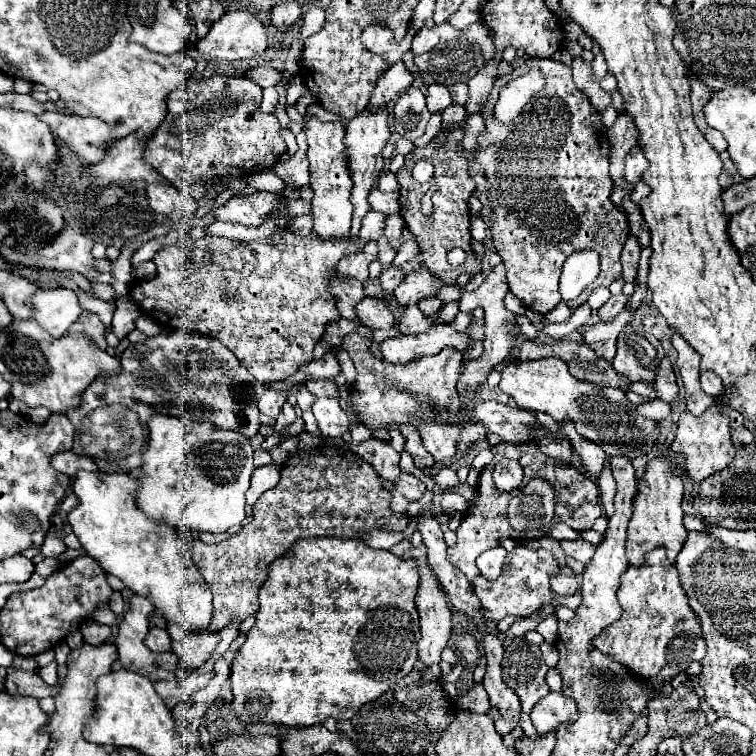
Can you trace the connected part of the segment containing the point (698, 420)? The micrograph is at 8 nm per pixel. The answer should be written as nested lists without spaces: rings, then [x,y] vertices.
[[[713,406],[713,410],[707,410],[701,416],[693,416],[689,412],[683,412],[677,424],[677,434],[675,440],[671,442],[669,450],[677,456],[681,456],[681,470],[693,480],[693,482],[703,482],[715,472],[721,472],[735,454],[731,436],[729,436],[729,420],[725,414],[721,414],[719,406]]]

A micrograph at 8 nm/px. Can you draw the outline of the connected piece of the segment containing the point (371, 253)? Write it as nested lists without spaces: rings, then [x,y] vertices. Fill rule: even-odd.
[[[367,242],[365,248],[357,254],[347,254],[339,260],[339,264],[335,266],[339,278],[347,278],[347,276],[353,276],[357,278],[359,282],[365,282],[369,272],[367,272],[367,266],[377,258],[377,244],[375,242]]]

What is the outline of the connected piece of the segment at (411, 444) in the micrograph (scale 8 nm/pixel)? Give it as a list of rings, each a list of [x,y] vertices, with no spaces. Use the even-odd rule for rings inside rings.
[[[359,326],[355,332],[349,332],[344,336],[341,347],[345,348],[357,368],[357,380],[349,386],[349,400],[355,408],[355,412],[361,416],[361,424],[367,428],[391,428],[395,426],[403,438],[405,438],[405,450],[413,456],[415,466],[425,470],[433,466],[433,456],[423,448],[419,428],[411,426],[411,416],[421,418],[421,422],[439,422],[439,424],[453,424],[457,418],[457,412],[463,404],[459,392],[457,392],[457,378],[463,366],[463,354],[457,350],[441,350],[435,356],[423,356],[421,360],[407,362],[407,364],[389,364],[385,360],[379,360],[371,356],[369,346],[373,343],[370,337],[373,330],[365,326]],[[437,408],[445,408],[451,416],[443,418],[437,412]]]

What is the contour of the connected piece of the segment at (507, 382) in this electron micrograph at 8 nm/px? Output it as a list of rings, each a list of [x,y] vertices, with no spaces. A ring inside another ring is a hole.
[[[539,358],[531,362],[515,364],[511,362],[501,372],[499,388],[507,392],[517,406],[531,412],[545,412],[553,416],[557,424],[571,420],[579,436],[599,446],[605,446],[607,456],[627,456],[635,460],[637,456],[651,454],[651,448],[661,444],[659,440],[659,420],[645,418],[637,414],[637,406],[627,400],[627,394],[621,388],[597,386],[581,382],[569,372],[569,364],[563,358]],[[643,446],[643,448],[641,448]],[[645,446],[649,446],[645,450]]]

